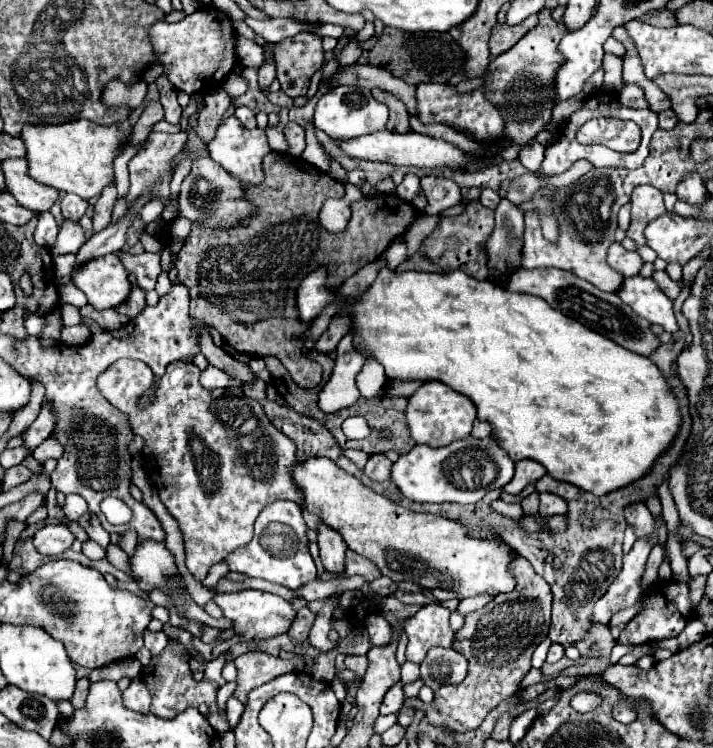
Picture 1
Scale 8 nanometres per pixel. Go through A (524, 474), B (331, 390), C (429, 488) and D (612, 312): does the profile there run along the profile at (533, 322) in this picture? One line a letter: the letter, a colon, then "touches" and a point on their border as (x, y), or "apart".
A: touches (534, 461)
B: touches (356, 346)
C: touches (503, 449)
D: touches (575, 320)

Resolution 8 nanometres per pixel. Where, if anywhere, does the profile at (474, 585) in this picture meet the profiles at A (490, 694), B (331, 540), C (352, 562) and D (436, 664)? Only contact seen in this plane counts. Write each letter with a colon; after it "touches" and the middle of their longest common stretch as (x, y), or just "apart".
A: touches (515, 579)
B: touches (336, 531)
C: touches (366, 558)
D: apart

